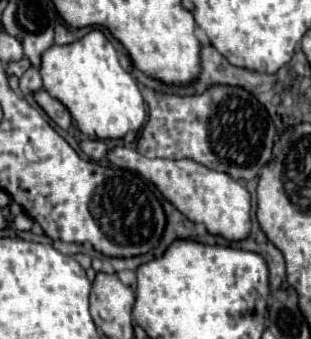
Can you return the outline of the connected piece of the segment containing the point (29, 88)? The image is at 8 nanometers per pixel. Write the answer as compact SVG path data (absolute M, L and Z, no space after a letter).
M30 67L22 77L20 77L20 91L24 95L28 93L36 93L38 89L42 89L42 77L40 77L40 71Z

